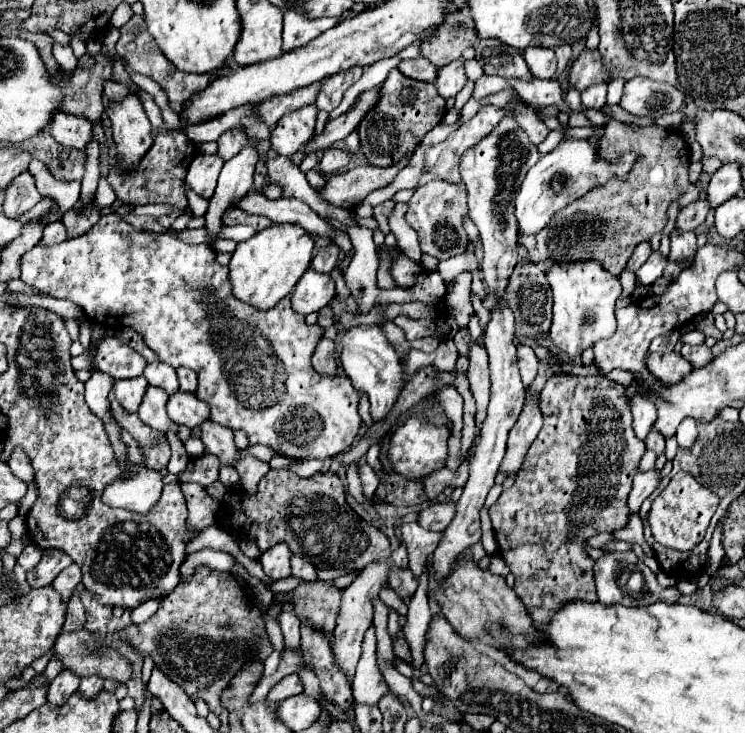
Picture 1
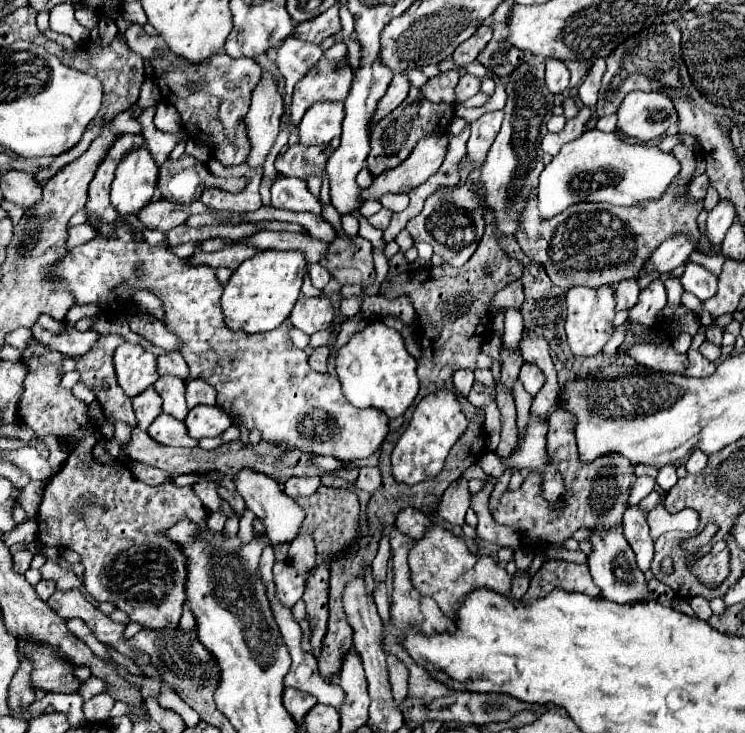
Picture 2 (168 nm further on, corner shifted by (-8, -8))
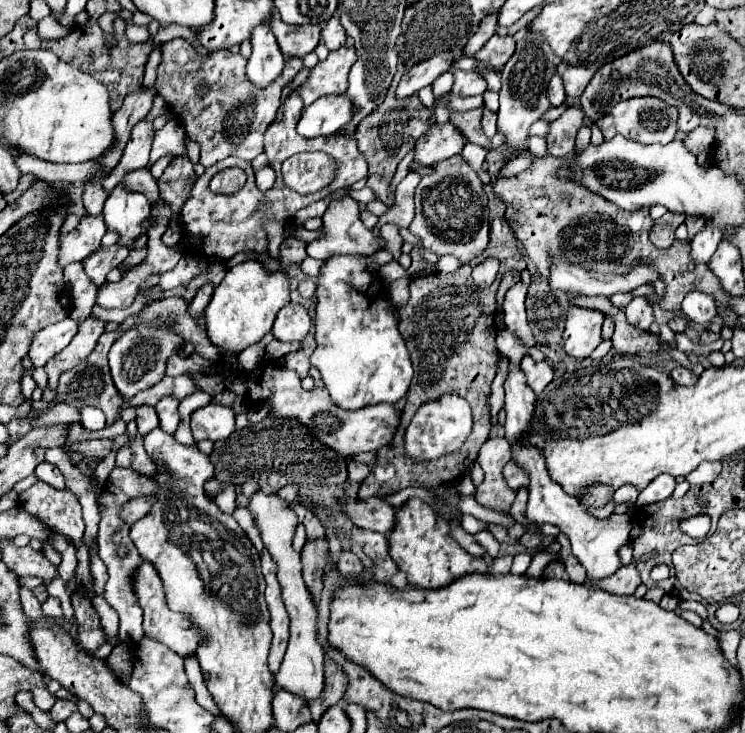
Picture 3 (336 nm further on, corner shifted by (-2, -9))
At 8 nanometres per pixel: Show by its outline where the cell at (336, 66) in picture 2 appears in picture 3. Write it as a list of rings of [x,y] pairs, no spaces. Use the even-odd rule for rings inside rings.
[[[339,48],[335,52],[329,52],[327,60],[319,62],[313,70],[309,80],[299,86],[299,94],[307,104],[313,104],[321,96],[329,94],[343,94],[349,86],[349,70],[355,64],[355,48]]]

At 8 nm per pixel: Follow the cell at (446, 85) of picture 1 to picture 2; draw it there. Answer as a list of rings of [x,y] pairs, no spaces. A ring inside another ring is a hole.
[[[463,75],[455,87],[455,95],[457,95],[457,103],[467,101],[469,97],[473,97],[475,93],[479,93],[479,79],[473,75]]]

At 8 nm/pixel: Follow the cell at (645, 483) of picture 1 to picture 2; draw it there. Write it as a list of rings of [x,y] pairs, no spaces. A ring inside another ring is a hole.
[[[631,505],[623,517],[623,535],[637,555],[639,569],[647,571],[653,559],[653,541],[649,537],[647,513],[639,505]]]

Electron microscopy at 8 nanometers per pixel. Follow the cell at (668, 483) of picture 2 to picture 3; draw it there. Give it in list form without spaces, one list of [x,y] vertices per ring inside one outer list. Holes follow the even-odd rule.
[[[661,474],[657,476],[637,498],[637,506],[645,506],[649,502],[659,502],[659,500],[667,500],[675,490],[675,478],[669,474]]]

